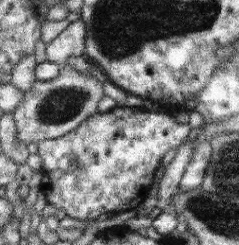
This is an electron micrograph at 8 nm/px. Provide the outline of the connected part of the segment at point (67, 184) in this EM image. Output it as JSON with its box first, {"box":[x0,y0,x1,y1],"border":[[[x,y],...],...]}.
{"box":[39,103,193,220],"border":[[[139,103],[117,105],[108,112],[101,112],[83,122],[75,131],[57,139],[39,142],[43,158],[43,201],[67,211],[79,220],[95,220],[103,213],[119,213],[137,209],[151,195],[157,183],[157,171],[171,149],[179,149],[191,139],[193,125],[179,123],[175,114],[167,110],[151,111]]]}

